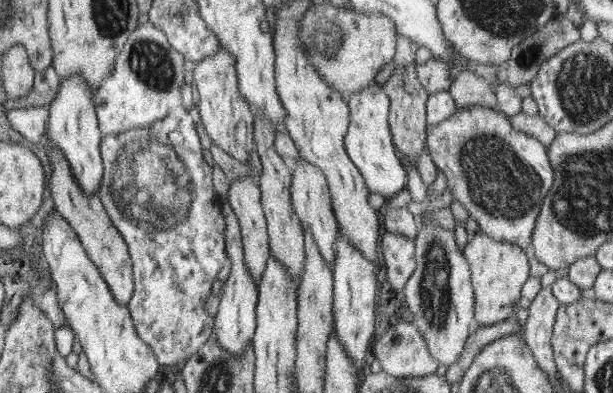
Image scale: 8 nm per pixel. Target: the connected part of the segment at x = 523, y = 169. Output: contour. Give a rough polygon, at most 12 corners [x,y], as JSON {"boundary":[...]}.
{"boundary":[[497,109],[425,126],[446,190],[525,250],[553,184],[545,146]]}

